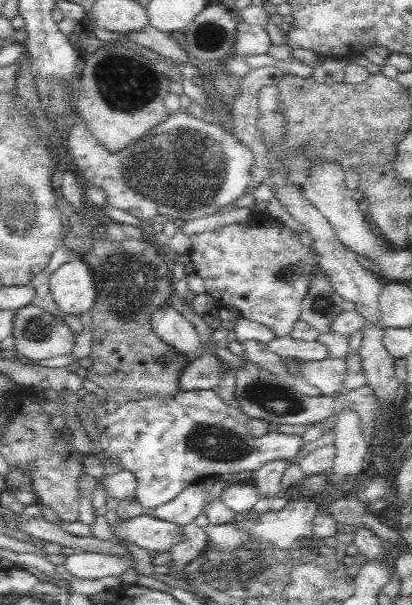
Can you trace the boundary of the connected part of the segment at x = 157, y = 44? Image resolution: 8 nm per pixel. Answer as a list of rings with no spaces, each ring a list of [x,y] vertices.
[[[146,23],[144,28],[138,28],[132,32],[126,30],[126,32],[119,33],[122,38],[128,38],[141,46],[148,46],[177,62],[188,62],[186,51],[170,37],[170,34],[157,30],[150,23]]]

